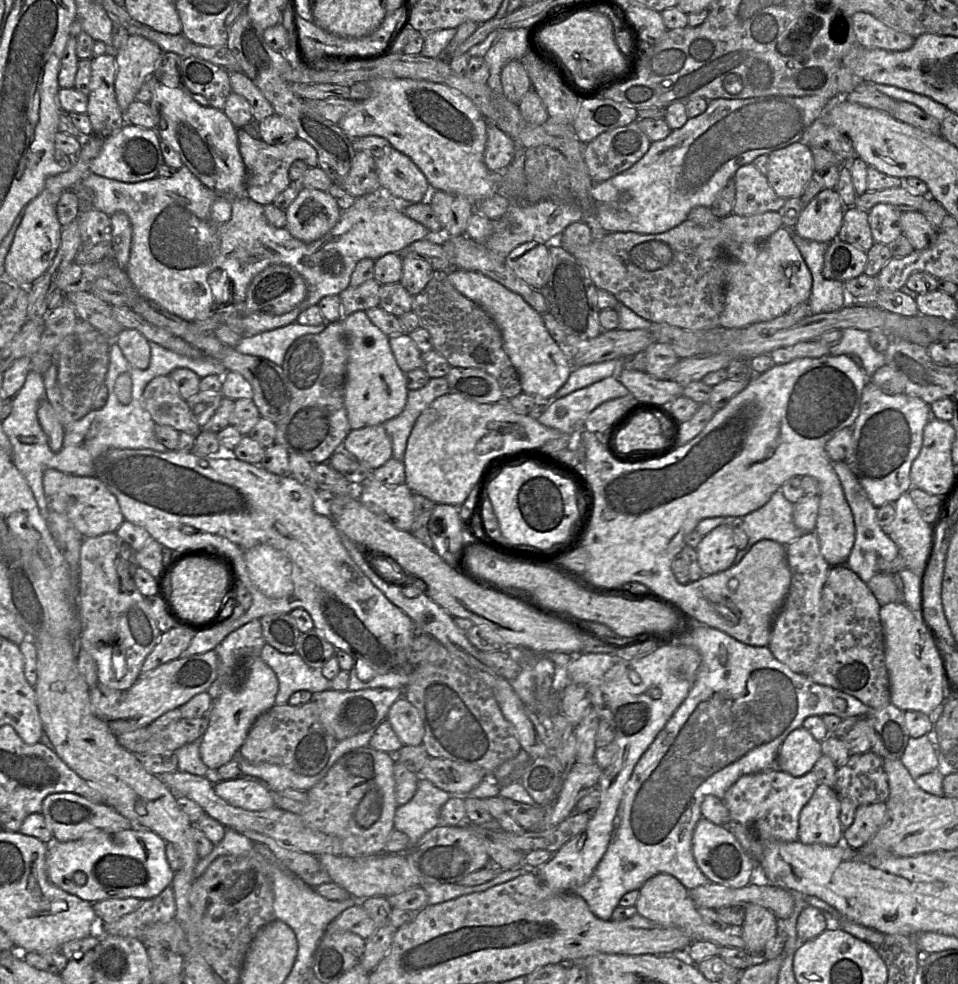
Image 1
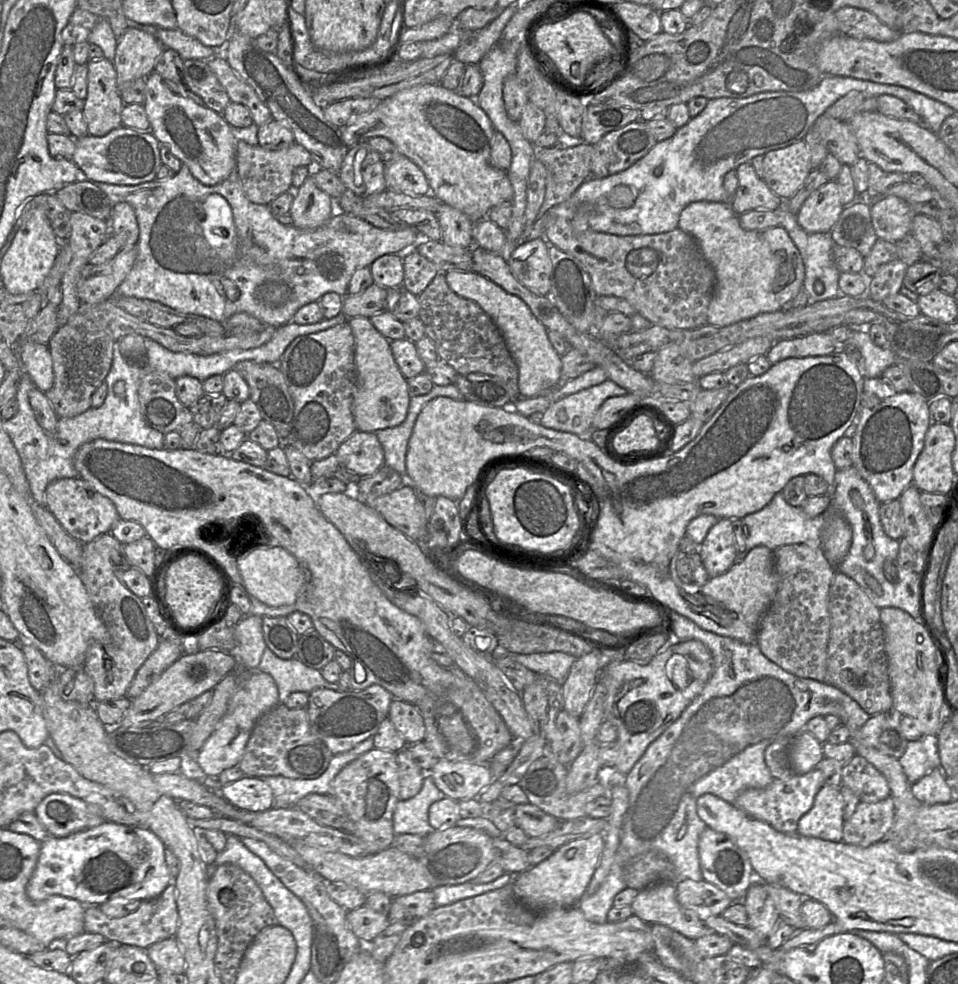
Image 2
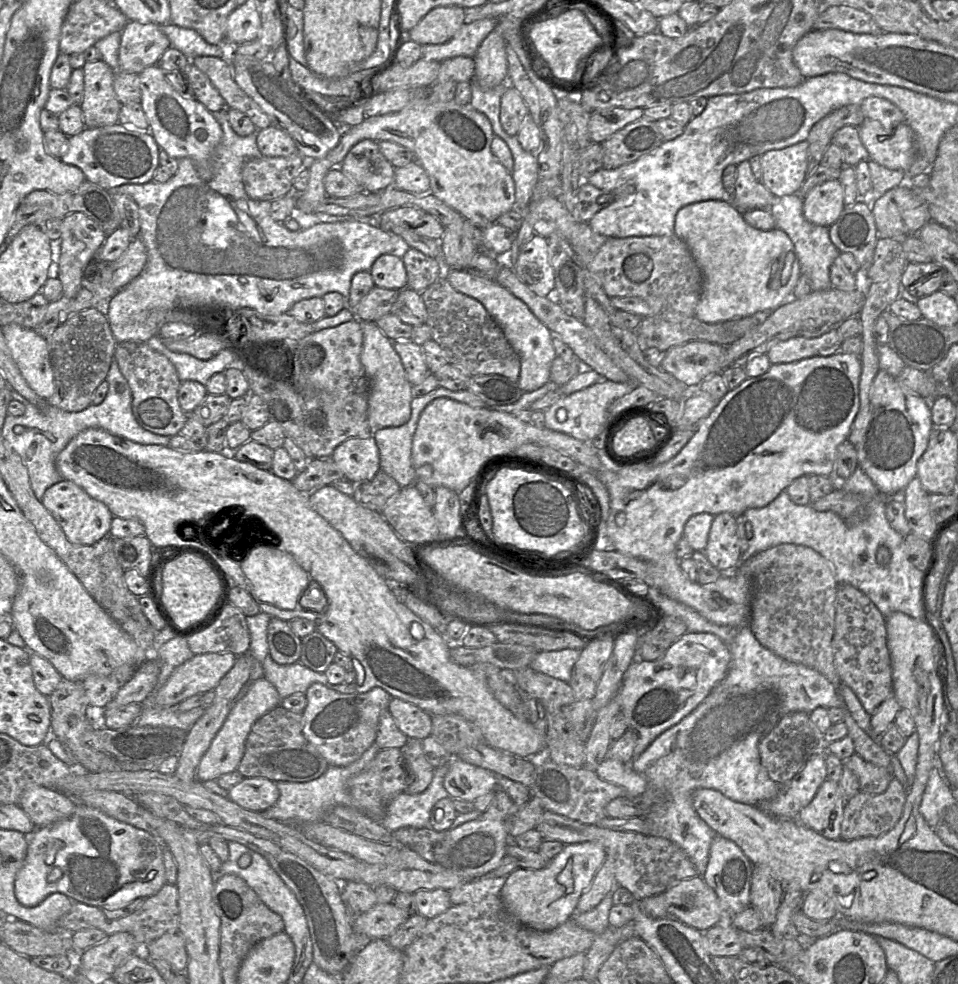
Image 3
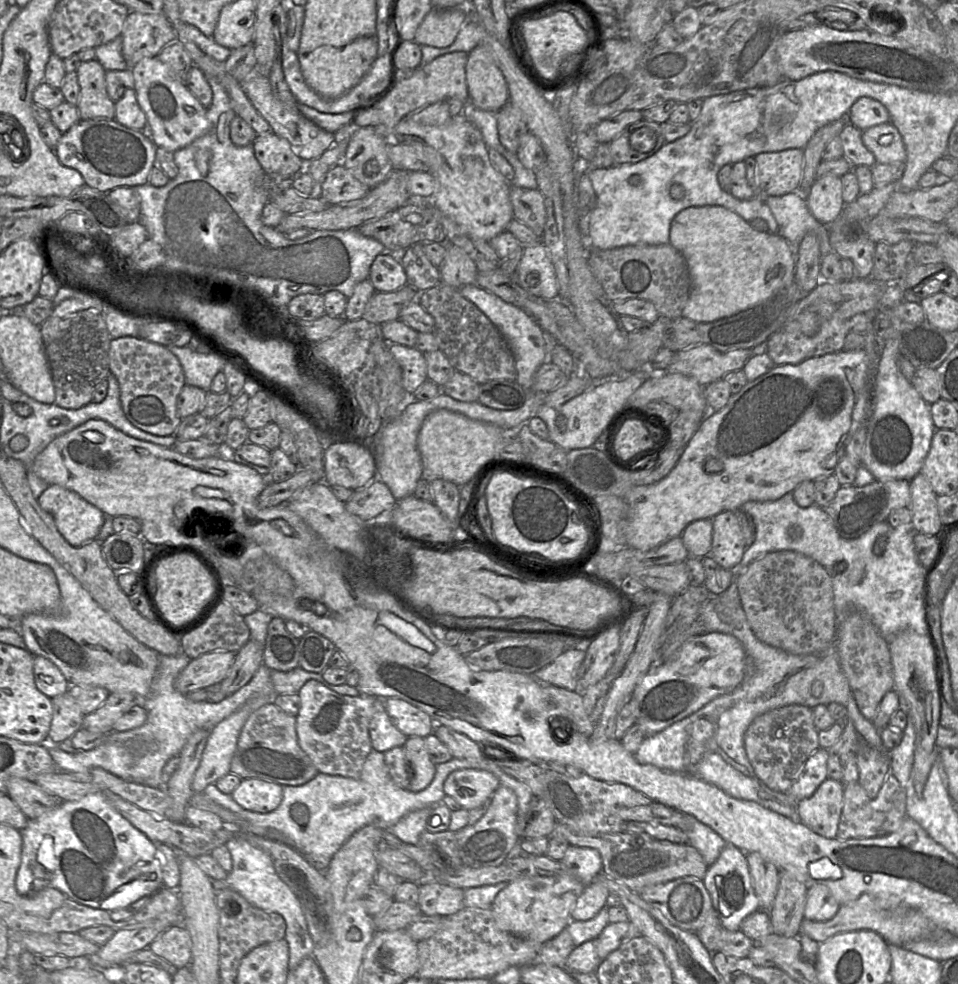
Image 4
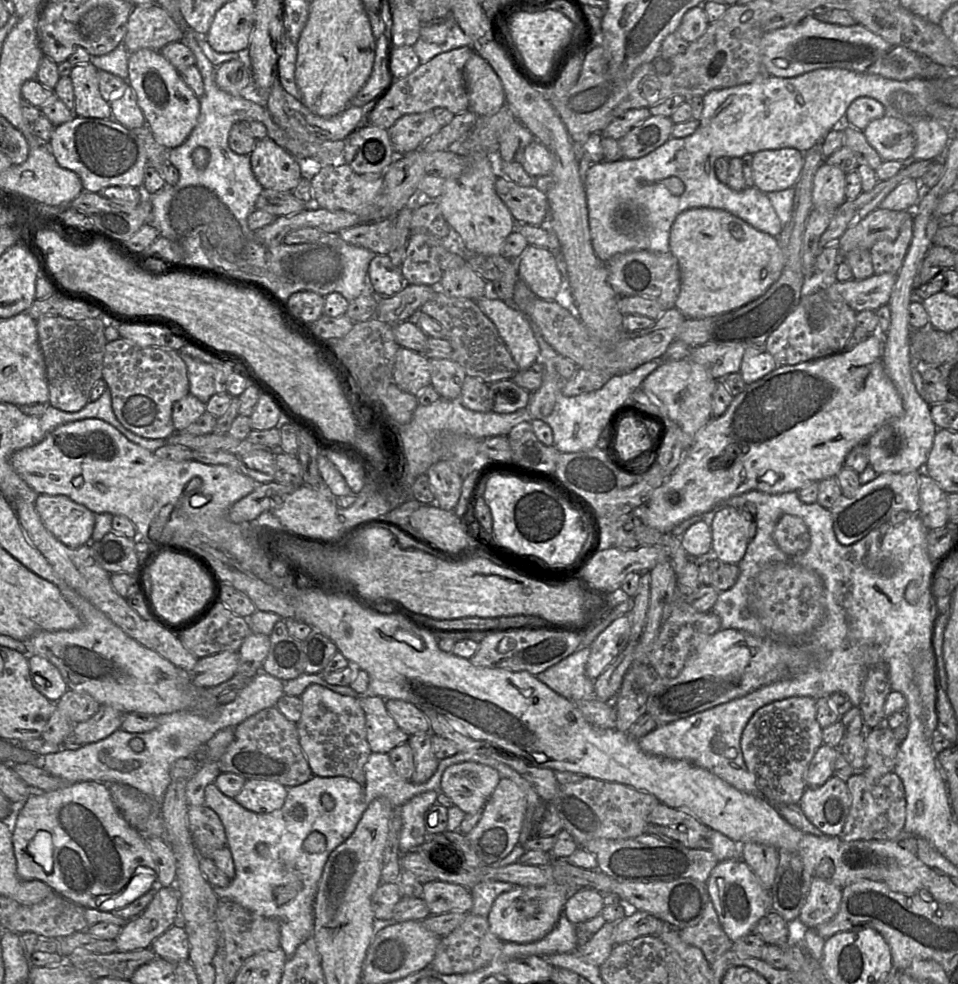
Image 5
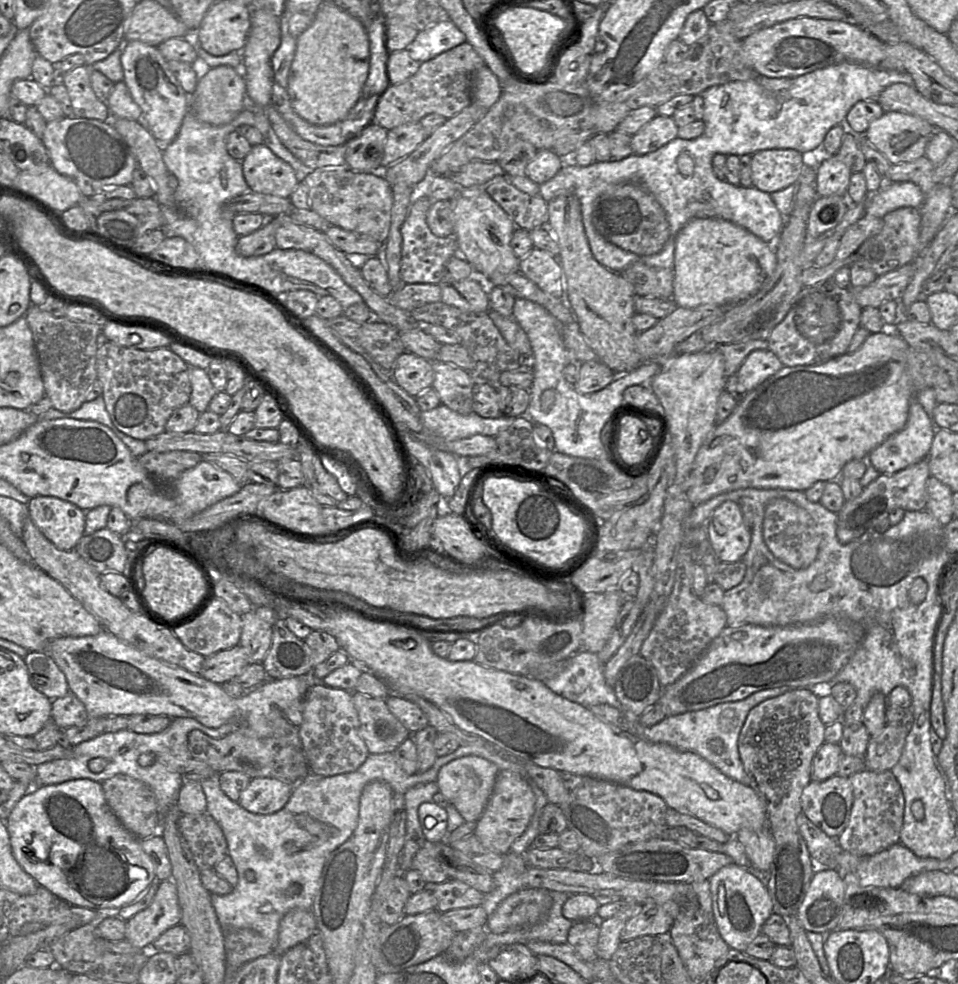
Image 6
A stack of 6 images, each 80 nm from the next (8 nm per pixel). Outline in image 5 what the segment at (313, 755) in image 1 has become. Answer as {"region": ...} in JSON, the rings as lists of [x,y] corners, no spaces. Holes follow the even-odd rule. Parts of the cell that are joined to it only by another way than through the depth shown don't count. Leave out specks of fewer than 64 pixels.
{"region":[[[275,706],[265,708],[234,730],[234,739],[218,762],[220,772],[234,773],[245,780],[269,780],[287,788],[298,786],[312,776],[307,758],[301,748],[297,725],[288,720]]]}

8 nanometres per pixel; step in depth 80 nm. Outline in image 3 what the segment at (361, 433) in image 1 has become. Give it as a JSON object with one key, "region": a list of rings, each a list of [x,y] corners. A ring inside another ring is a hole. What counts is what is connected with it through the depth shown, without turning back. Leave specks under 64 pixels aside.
{"region":[[[373,435],[369,437],[349,438],[339,444],[331,455],[331,459],[343,472],[346,480],[359,484],[375,477],[380,470],[379,449]]]}

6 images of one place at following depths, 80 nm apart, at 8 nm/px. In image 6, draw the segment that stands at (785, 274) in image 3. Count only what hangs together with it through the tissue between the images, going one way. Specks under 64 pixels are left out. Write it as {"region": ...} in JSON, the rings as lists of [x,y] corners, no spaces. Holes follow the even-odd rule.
{"region":[[[699,218],[689,221],[677,234],[674,253],[673,301],[678,307],[736,304],[753,296],[777,265],[773,243],[766,243],[748,230],[721,218]]]}

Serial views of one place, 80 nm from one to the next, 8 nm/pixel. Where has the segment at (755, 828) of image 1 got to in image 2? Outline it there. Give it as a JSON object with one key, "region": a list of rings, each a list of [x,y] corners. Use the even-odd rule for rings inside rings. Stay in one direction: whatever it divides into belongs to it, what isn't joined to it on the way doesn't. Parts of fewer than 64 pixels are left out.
{"region":[[[814,768],[805,774],[792,774],[787,779],[774,779],[764,788],[749,788],[743,791],[733,804],[752,818],[769,824],[782,833],[797,832],[800,817],[812,806],[815,795],[824,785],[823,774],[819,768]]]}

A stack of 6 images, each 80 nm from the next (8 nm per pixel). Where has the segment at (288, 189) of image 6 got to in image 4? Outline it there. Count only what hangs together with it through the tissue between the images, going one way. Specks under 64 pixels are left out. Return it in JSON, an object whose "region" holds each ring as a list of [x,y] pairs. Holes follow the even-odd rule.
{"region":[[[269,131],[259,134],[253,142],[255,158],[266,174],[293,179],[306,164],[294,154],[289,142]]]}

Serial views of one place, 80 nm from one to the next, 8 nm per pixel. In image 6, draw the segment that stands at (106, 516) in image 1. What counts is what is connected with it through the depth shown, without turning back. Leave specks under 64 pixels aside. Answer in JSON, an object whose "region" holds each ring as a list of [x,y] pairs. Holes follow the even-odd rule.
{"region":[[[52,496],[31,498],[27,506],[29,517],[49,541],[60,550],[75,550],[84,535],[84,510]]]}

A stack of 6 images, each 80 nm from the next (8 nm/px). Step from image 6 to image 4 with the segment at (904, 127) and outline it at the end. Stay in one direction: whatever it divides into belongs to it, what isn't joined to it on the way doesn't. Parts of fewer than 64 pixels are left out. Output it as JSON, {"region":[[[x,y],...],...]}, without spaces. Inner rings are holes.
{"region":[[[892,123],[874,125],[862,131],[862,141],[877,163],[905,163],[906,148],[899,130]]]}

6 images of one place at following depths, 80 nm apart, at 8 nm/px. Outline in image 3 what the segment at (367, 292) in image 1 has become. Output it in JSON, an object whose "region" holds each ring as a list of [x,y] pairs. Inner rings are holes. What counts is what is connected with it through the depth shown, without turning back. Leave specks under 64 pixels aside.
{"region":[[[374,286],[362,300],[352,308],[354,317],[360,321],[376,322],[391,313],[398,291]]]}

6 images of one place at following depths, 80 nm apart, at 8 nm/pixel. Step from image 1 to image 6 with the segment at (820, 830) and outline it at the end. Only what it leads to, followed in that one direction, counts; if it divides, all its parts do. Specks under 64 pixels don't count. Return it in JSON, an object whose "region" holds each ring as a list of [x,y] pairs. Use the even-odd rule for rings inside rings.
{"region":[[[836,774],[824,781],[812,780],[801,795],[802,813],[828,836],[837,839],[848,824],[853,800],[853,789],[848,777]]]}

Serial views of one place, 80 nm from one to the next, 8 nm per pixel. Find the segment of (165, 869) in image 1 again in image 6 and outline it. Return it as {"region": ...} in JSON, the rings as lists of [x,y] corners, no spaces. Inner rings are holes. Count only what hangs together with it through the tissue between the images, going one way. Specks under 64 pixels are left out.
{"region":[[[75,779],[32,788],[16,804],[5,822],[13,855],[21,868],[40,887],[72,905],[111,914],[135,902],[156,881],[151,858],[143,851],[140,840],[124,828],[108,806],[99,782]]]}

